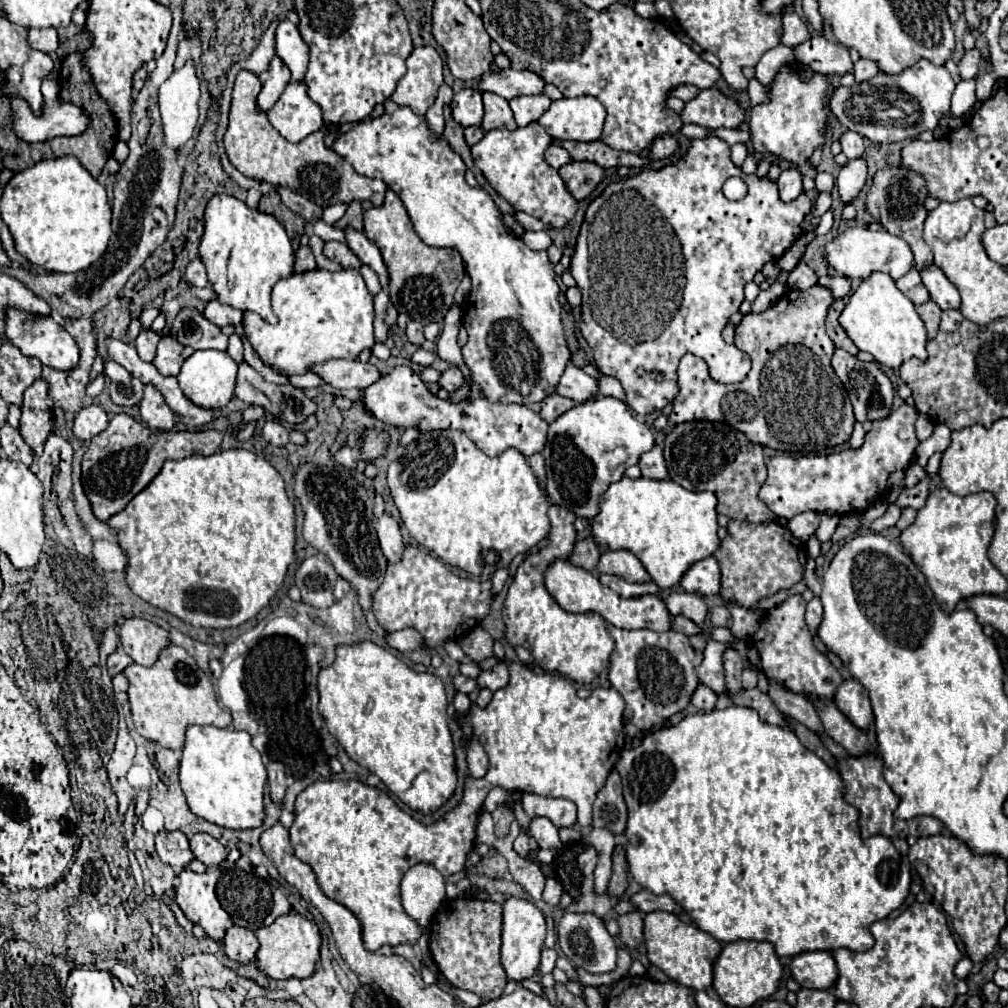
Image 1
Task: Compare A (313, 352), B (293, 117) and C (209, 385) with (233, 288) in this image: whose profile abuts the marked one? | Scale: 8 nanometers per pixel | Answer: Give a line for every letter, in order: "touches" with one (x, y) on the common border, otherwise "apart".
A: touches (270, 304)
B: apart
C: apart

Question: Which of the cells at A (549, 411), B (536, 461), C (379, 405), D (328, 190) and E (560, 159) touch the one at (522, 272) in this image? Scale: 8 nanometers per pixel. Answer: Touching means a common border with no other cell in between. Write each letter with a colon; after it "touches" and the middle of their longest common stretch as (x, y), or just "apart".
A: touches (545, 397)
B: apart
C: touches (504, 403)
D: touches (355, 170)
E: apart

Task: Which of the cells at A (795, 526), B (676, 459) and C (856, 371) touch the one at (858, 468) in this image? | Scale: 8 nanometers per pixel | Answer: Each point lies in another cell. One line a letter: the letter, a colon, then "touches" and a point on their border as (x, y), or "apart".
A: touches (804, 511)
B: touches (759, 492)
C: touches (882, 417)

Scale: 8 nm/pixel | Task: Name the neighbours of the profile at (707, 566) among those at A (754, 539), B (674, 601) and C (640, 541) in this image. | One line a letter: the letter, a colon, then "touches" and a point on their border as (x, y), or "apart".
A: touches (719, 571)
B: touches (690, 593)
C: touches (691, 566)

